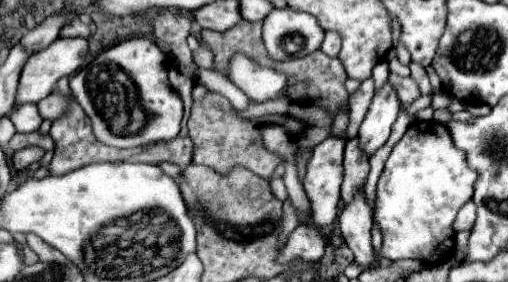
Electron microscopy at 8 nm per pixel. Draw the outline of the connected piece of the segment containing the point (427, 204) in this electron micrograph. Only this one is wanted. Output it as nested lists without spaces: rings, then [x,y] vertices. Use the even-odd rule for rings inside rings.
[[[436,121],[412,123],[406,135],[394,145],[378,179],[376,221],[384,235],[382,257],[390,261],[420,259],[432,265],[440,263],[444,255],[452,255],[452,223],[460,207],[472,199],[474,181],[476,171],[468,167],[464,153],[454,147],[444,125]],[[442,231],[450,231],[444,233],[449,237],[442,237]]]

